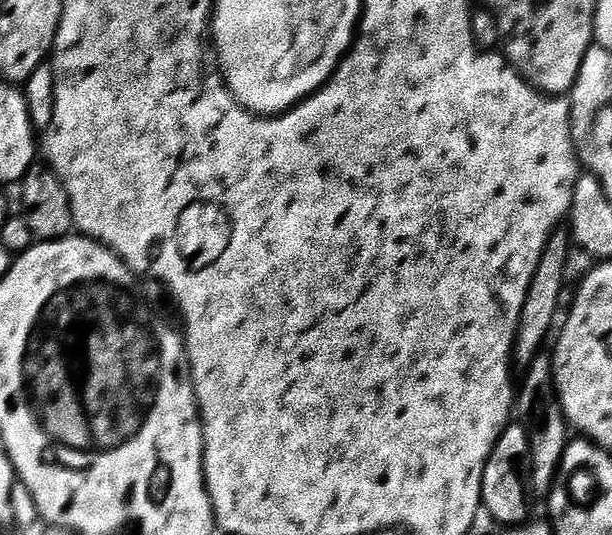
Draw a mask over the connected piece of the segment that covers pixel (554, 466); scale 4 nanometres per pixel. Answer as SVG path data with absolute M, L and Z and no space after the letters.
M541 353L527 364L528 376L524 379L524 388L518 391L518 419L527 426L530 441L530 487L533 492L547 492L555 483L560 470L560 459L570 442L569 424L564 418L564 410L556 398L552 381L552 360L547 354Z

